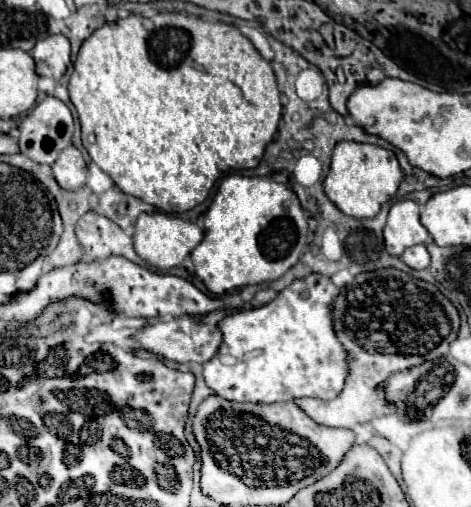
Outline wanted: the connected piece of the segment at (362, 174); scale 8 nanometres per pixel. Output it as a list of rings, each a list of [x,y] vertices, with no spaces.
[[[339,141],[333,149],[331,169],[325,177],[325,195],[347,215],[351,217],[375,217],[385,201],[389,201],[403,179],[399,161],[393,151],[379,145]]]

